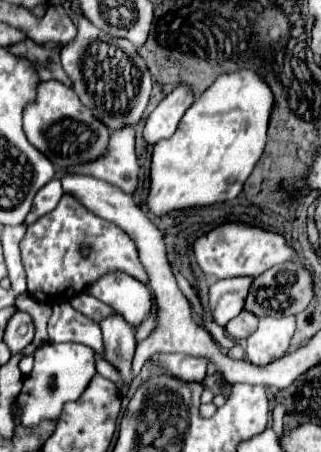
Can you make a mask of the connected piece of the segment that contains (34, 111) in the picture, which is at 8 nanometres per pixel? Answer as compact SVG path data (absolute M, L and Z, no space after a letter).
M43 81L37 89L37 101L25 109L23 129L29 139L57 169L77 167L101 159L109 147L111 129L85 107L71 87L59 81Z

